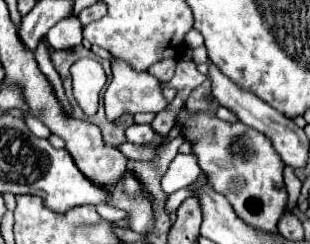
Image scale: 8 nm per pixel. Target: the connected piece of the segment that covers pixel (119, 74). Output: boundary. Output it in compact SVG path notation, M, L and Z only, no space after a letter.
M113 60L113 82L105 90L107 120L121 118L123 114L161 112L167 100L161 94L159 80L149 72L135 72L121 60Z

